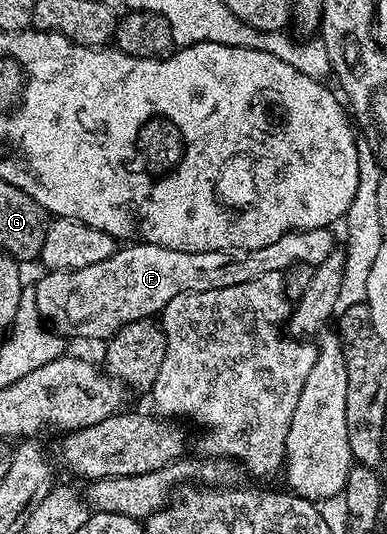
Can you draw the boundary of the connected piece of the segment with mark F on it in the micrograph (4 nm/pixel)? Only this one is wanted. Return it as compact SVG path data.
M326 228L323 230L293 230L289 234L279 236L279 240L273 241L271 244L263 244L263 248L251 248L250 250L212 250L211 252L179 252L175 248L163 248L156 246L150 242L138 241L136 244L125 244L113 253L107 260L103 260L99 264L91 264L84 266L78 270L54 270L52 272L42 273L42 278L38 280L37 286L33 290L35 296L35 304L39 308L42 319L56 333L69 338L101 338L100 340L108 340L113 337L115 332L119 332L119 328L123 328L127 324L131 324L135 320L143 320L144 318L153 318L160 315L161 310L167 304L171 304L171 300L175 300L175 296L183 296L187 292L211 292L215 288L231 288L235 284L243 284L255 280L255 276L263 276L267 272L275 272L281 274L286 270L290 270L293 266L298 266L300 262L308 266L316 268L320 262L327 260L329 254L334 253L335 246L333 246L332 229Z

